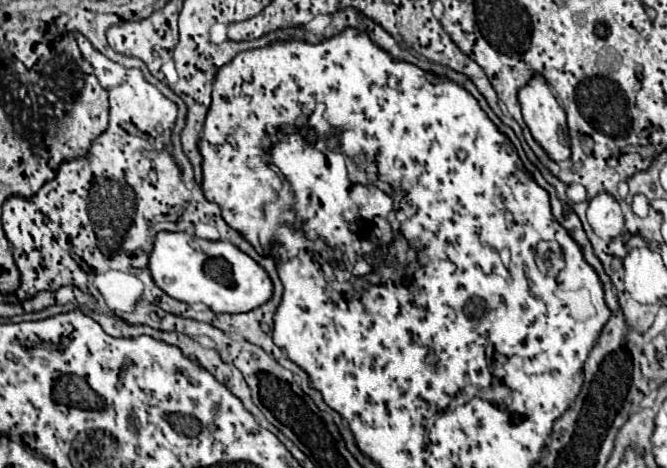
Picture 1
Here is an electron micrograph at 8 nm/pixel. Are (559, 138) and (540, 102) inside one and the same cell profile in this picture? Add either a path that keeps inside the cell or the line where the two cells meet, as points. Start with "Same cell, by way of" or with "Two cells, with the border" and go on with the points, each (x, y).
Same cell, by way of (547, 119)

